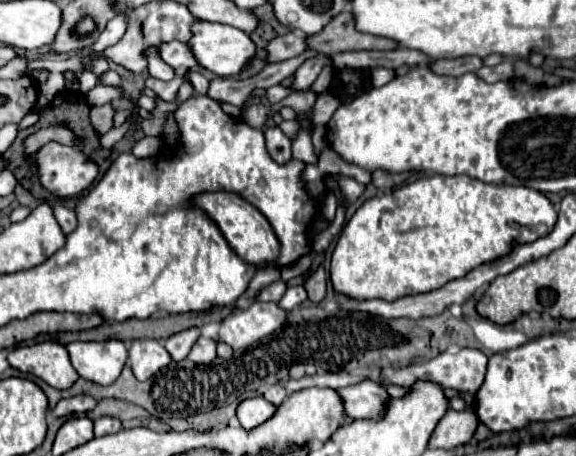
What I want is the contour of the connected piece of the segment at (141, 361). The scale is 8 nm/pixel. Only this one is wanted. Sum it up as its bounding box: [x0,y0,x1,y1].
[129,340,171,380]

